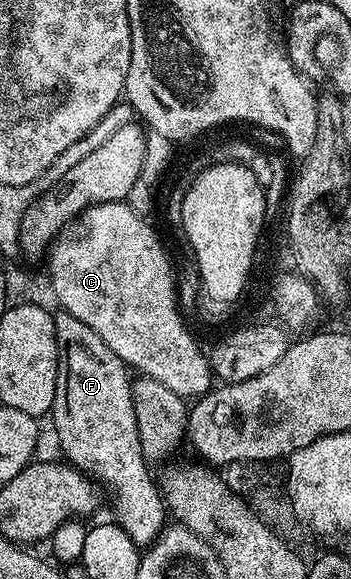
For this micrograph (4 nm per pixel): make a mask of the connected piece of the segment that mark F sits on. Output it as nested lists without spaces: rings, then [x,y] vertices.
[[[57,313],[54,332],[60,349],[58,384],[50,411],[56,442],[71,465],[112,493],[116,501],[115,521],[136,546],[147,548],[166,529],[166,503],[157,479],[155,482],[148,471],[150,462],[142,452],[142,440],[138,440],[129,367],[78,316]]]

